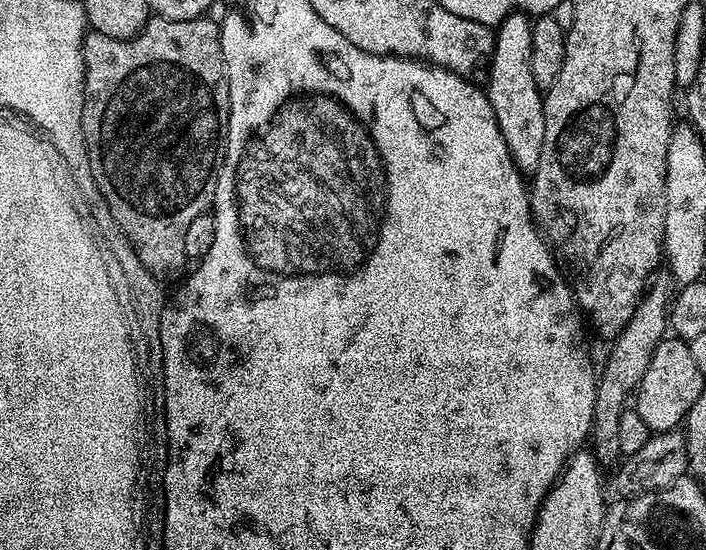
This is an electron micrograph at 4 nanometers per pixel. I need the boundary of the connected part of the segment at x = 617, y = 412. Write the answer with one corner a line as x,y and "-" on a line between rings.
660,288
654,289
653,292
652,289
645,291
628,325
611,341
612,349
604,360
604,369
601,367
598,372
594,418
590,433
591,439
593,441
596,439
594,455
601,465
608,466
612,463
615,465
621,459
618,422
622,422
622,414
629,407
636,387
642,382
642,374
646,374
646,366
650,366
650,358
654,358
654,350
669,331
669,311
669,293
664,293

